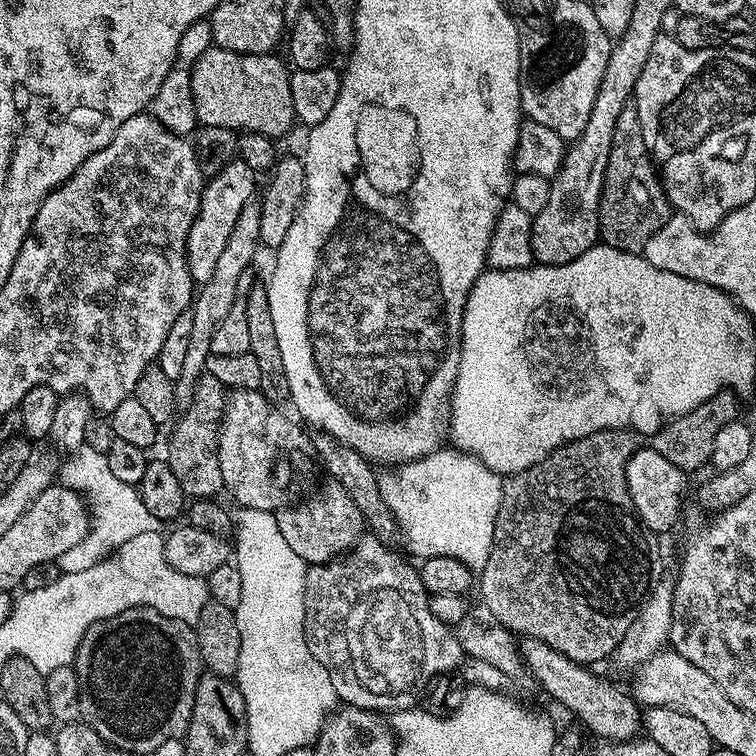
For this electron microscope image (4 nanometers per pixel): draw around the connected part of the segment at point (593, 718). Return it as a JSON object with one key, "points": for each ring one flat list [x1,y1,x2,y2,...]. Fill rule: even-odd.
{"points":[[521,639,518,644,522,664,532,671,532,676,564,708,569,708,601,741,634,740,642,732,642,708,627,691,616,684,595,676,595,671,585,665,575,664,566,654,546,646,541,640]]}

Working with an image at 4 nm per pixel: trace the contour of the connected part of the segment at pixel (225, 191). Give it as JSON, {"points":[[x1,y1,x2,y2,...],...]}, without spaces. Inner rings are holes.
{"points":[[239,158,234,160,234,166,228,165,226,174,210,185,206,190,206,198,200,199,198,214,194,218,194,226,190,226,190,234,186,238,186,262,197,285,210,282,210,274,214,274,214,266,222,255,222,249,226,246,230,234,234,231,234,222,238,214,253,199,252,191,256,188,257,173,253,172,246,162]]}

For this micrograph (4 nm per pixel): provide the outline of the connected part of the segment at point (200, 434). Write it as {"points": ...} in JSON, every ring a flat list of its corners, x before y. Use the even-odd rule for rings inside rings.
{"points":[[207,374,201,375,196,389,192,391,191,401,185,407,189,408,179,413,171,429,172,441,168,444,166,459,170,470,174,470,178,482,182,485,185,497,207,500,219,497,224,492,222,470,218,470,218,438,220,422,224,418,225,399,226,389,222,382]]}

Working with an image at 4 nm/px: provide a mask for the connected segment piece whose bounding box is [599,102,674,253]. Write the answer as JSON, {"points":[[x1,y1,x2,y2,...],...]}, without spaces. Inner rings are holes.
{"points":[[630,102,616,123,616,141,612,143,604,189,600,195,599,234,599,239,611,248,634,253,639,253,646,246,646,242,674,212,660,183,658,169,648,154,648,147,644,145,639,131,633,130,637,125,636,105],[628,128,632,128,632,132]]}

